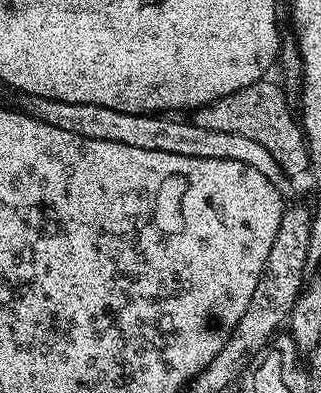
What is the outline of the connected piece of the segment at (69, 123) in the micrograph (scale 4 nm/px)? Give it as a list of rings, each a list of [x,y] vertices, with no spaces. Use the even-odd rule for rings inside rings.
[[[36,95],[18,96],[18,106],[26,115],[33,117],[37,121],[45,121],[45,125],[57,125],[57,129],[66,129],[68,133],[77,133],[77,137],[90,137],[93,141],[117,141],[121,145],[133,145],[133,149],[153,149],[153,153],[177,153],[177,157],[201,157],[202,159],[224,159],[225,161],[241,161],[257,173],[269,177],[269,181],[276,187],[286,188],[289,183],[288,176],[283,174],[283,168],[257,141],[249,141],[249,137],[241,137],[241,133],[217,133],[213,129],[201,129],[194,121],[185,120],[183,117],[168,117],[163,113],[153,115],[138,115],[137,113],[121,113],[117,109],[105,109],[105,105],[85,105],[84,103],[74,103],[73,101],[57,101],[56,99],[46,99]]]

